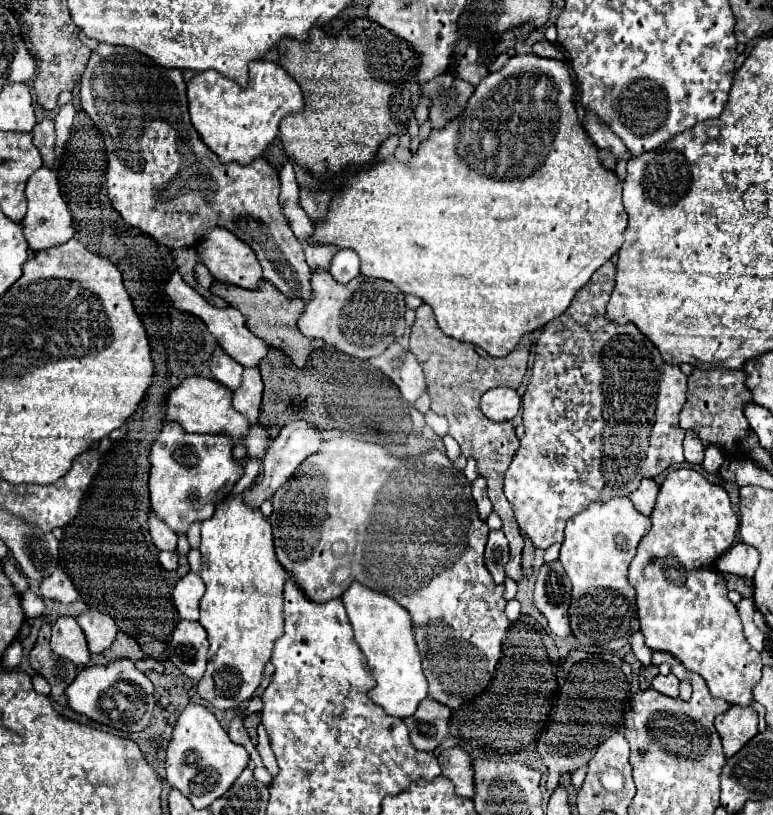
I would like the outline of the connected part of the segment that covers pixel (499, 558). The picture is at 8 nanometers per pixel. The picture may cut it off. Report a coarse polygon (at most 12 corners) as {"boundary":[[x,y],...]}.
{"boundary":[[490,531],[486,567],[502,585],[506,579],[508,541],[502,531]]}

